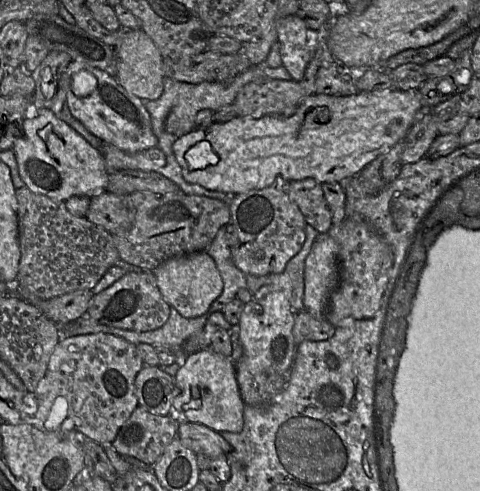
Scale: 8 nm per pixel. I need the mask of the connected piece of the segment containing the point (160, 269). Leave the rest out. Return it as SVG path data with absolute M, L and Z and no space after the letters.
M206 251L169 258L154 270L154 275L163 299L188 319L207 314L223 291L222 277Z

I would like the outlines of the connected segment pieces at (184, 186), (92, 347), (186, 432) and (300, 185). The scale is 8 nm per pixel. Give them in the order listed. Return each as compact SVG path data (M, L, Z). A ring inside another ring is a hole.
M264 63L243 71L227 83L185 83L176 81L168 76L164 76L162 95L156 100L144 100L145 108L151 116L153 132L158 139L157 148L163 151L166 156L166 164L164 167L160 168L158 172L173 181L179 187L180 192L187 195L204 196L225 202L230 200L231 195L224 192L211 191L198 184L187 182L184 179L181 168L175 159L172 147L177 138L196 129L194 122L196 115L200 110L209 109L215 113L220 108L232 104L244 85L259 78L279 79L285 81L291 80L289 72L282 65L277 68L271 68Z
M107 333L62 337L50 356L42 381L45 384L41 385L40 381L40 388L32 392L34 395L43 392L44 395L37 401L39 396L35 395L35 402L29 406L36 405L36 412L30 414L24 423L48 432L75 430L96 442L111 444L119 429L139 406L135 378L144 366L136 344L121 337ZM57 402L62 412L66 412L66 417L62 421L62 430L49 430L45 422Z
M180 422L177 438L188 449L209 459L227 455L230 444L215 430L198 423Z
M303 179L288 184L290 200L304 216L305 222L319 234L328 233L332 224L332 214L325 200L322 184L315 179Z

